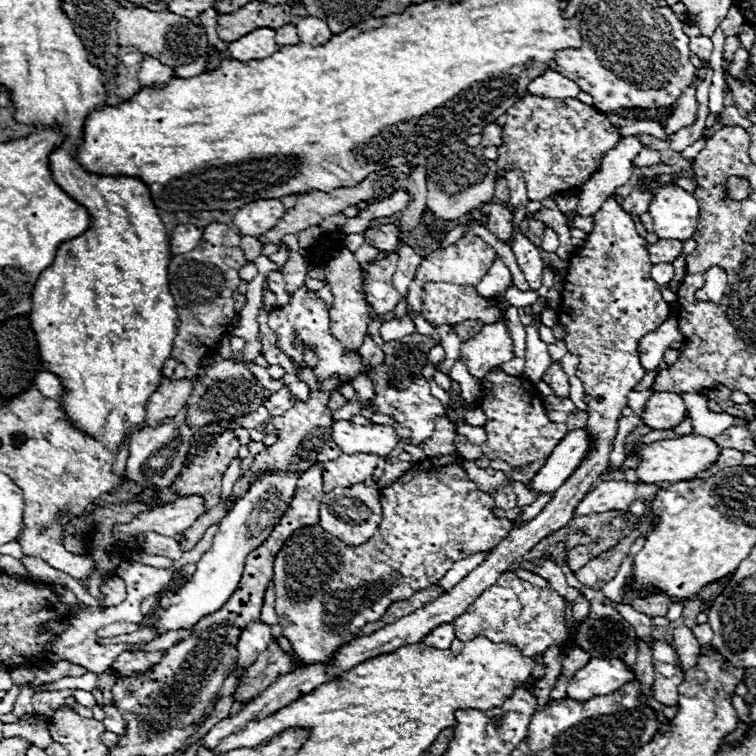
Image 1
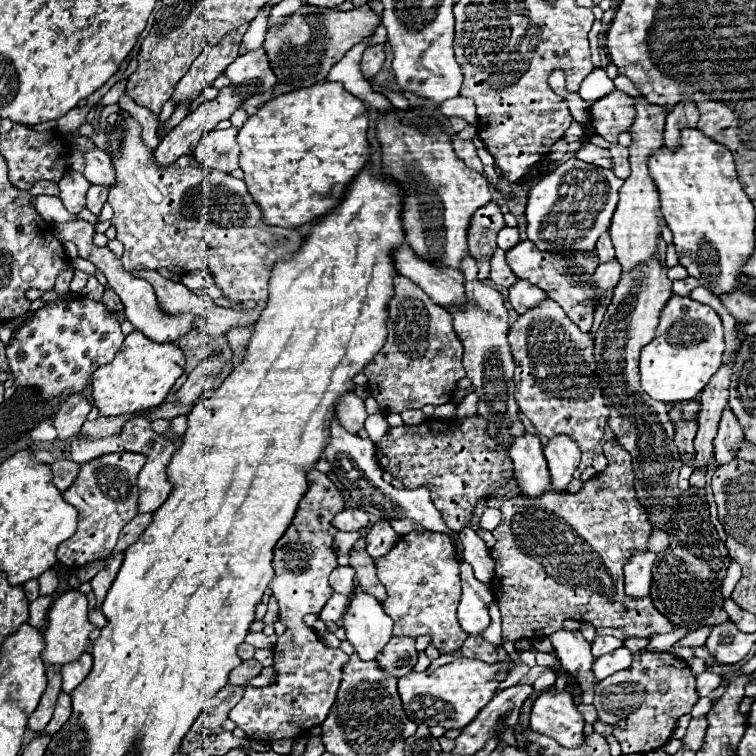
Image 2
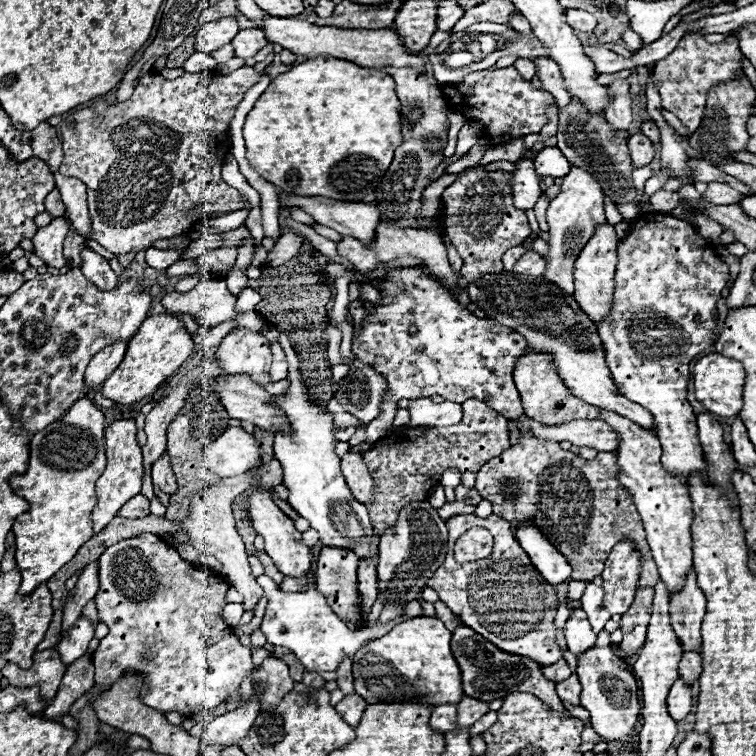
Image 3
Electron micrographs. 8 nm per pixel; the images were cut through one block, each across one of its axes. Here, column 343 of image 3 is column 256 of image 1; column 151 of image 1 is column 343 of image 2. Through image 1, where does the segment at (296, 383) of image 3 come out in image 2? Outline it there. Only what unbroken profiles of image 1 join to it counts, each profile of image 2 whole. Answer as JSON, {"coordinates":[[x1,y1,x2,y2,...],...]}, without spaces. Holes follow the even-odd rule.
{"coordinates":[[356,586,356,592,342,616,342,626,362,660,376,660,376,654,394,636,394,620,390,620,384,614,382,604,374,596,362,592,360,586]]}

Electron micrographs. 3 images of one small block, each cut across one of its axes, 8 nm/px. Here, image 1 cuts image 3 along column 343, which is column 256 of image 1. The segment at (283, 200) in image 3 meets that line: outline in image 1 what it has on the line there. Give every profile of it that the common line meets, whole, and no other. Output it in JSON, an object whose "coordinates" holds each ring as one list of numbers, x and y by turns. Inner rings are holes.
{"coordinates":[[278,198,250,202,238,210,238,214,234,216,234,226,242,236,260,236,274,228,284,212,286,208]]}

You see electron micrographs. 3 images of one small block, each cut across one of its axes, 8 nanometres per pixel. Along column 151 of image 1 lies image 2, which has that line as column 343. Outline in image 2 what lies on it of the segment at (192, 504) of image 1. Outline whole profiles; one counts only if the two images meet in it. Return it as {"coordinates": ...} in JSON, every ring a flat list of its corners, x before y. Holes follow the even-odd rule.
{"coordinates":[[354,508,354,510,342,510,340,514,334,516,332,524,338,528,338,530,344,530,344,532,360,532,368,526,368,514,360,508]]}

